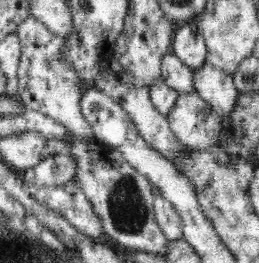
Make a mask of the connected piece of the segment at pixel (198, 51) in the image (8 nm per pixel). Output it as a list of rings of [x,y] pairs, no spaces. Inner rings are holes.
[[[193,20],[186,21],[173,35],[171,52],[193,70],[206,62],[205,39]]]

